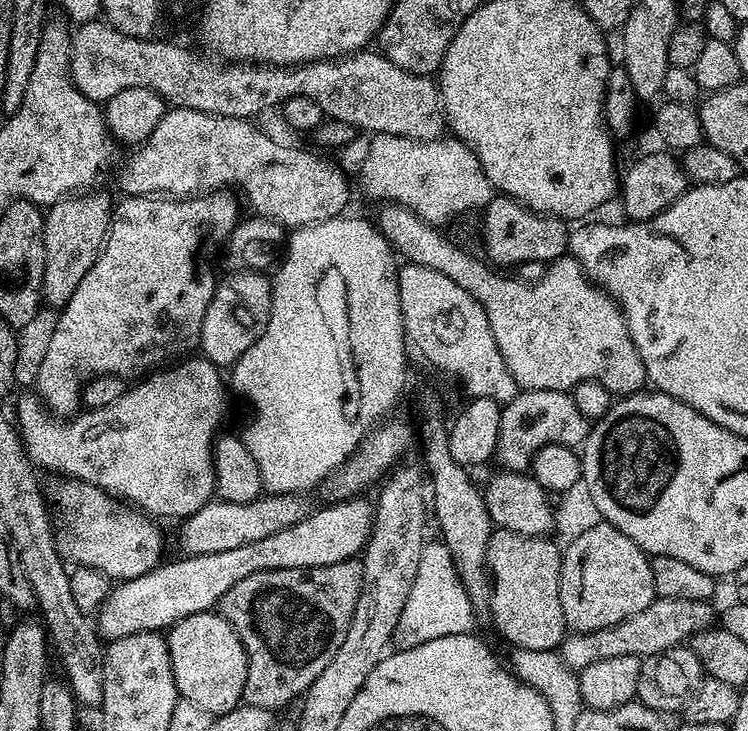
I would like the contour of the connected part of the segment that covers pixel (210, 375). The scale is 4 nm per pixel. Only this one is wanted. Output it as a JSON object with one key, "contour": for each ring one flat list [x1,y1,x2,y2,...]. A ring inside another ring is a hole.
{"contour":[[185,358,143,377,110,406,90,408,68,419,53,416,35,395,22,397,16,404,14,424,25,455,37,469,64,472,60,474,98,486,153,518,183,518,202,510,216,491,214,441,228,412,230,392,217,365,203,358,192,359,196,358]]}

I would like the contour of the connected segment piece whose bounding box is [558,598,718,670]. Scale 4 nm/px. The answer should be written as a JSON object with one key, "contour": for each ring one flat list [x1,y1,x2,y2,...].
{"contour":[[657,598,646,606,639,614,630,614,622,622,609,628,594,630,593,632,572,632,565,638,558,649,561,659,566,666,579,670,590,666,594,662,602,662,602,658,622,658,623,656,656,655,669,648,675,648,691,641,694,634,713,627,718,612,706,600,691,600,690,598]]}

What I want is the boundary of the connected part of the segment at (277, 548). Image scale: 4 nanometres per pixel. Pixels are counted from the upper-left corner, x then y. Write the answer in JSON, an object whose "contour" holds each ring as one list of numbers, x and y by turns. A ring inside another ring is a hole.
{"contour":[[349,498,328,502,325,508,309,511,302,522,290,526,286,530,278,530,270,534,270,538,258,538,258,542,246,542,234,550,218,550,218,554,198,554,197,556,181,555,180,560,161,562,154,570,142,574,133,580,121,580,109,591,107,598,101,602,94,613,96,631,105,641,126,638,139,632,160,632,177,624,182,618,199,612,211,612,223,600,242,578,250,578,250,574,258,574,266,570,286,570,287,568,321,568,337,564,343,560,351,560,363,553,368,537,372,535,374,508,364,498]]}

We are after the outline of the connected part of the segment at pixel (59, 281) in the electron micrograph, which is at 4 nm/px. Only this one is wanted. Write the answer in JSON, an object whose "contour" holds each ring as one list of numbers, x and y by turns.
{"contour":[[88,190,83,194,69,194,47,209,44,218,44,291,42,300,47,307,49,304,53,310,59,310,64,307,66,302,70,302,70,294,74,294,74,290,78,290,78,282,82,282,82,278,86,278,86,270,90,270,90,266,94,266,100,249,104,246,104,240,108,236,108,227,112,224,114,200,111,200,106,193,96,191,100,190]]}

